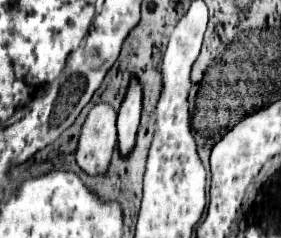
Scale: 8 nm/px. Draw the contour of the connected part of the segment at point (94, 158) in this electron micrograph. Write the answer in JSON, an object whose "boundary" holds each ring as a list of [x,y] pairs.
{"boundary":[[[96,103],[80,131],[76,163],[88,173],[104,173],[116,145],[116,111],[110,103]]]}

